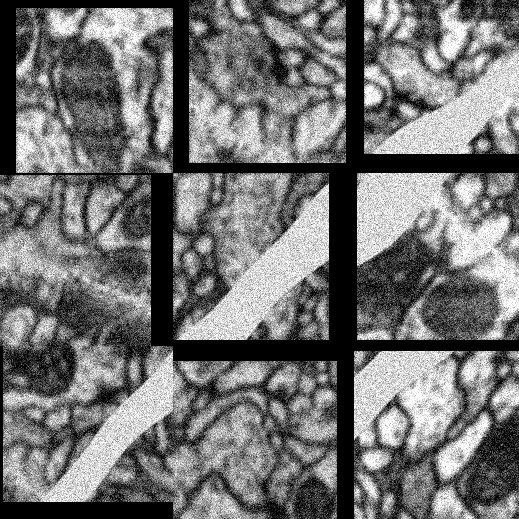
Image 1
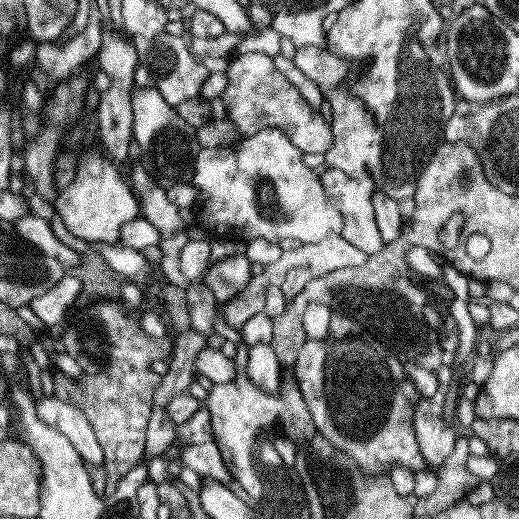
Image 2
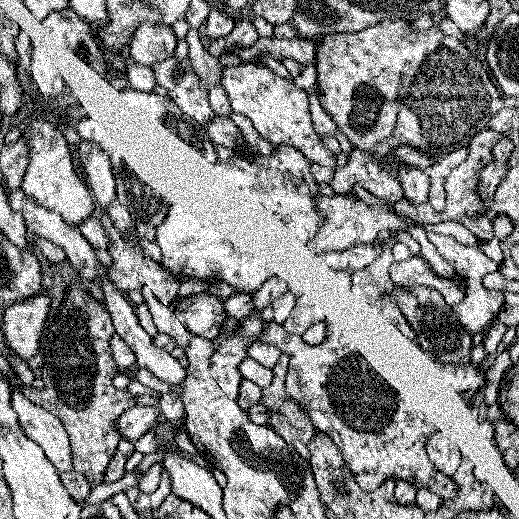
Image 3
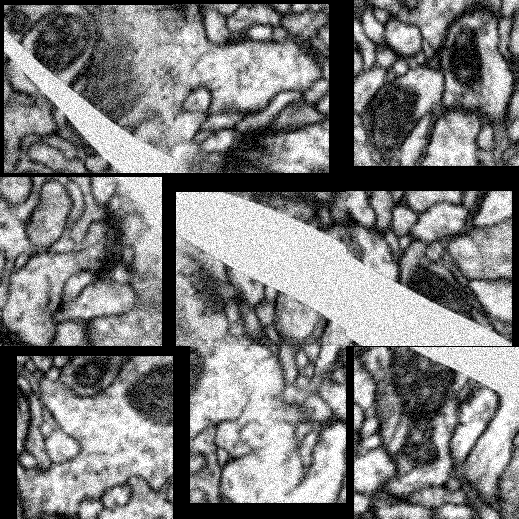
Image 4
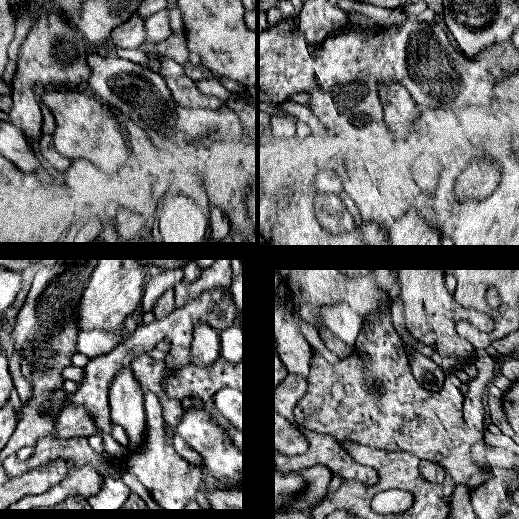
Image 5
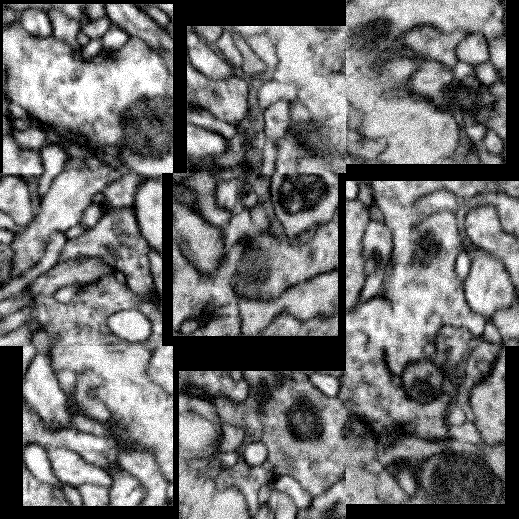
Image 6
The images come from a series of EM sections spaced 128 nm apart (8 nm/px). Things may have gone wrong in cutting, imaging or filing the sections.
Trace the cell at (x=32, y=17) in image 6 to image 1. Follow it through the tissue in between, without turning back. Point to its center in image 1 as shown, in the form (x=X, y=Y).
(x=283, y=385)

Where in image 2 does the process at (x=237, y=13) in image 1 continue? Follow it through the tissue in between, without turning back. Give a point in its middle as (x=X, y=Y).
(x=131, y=294)

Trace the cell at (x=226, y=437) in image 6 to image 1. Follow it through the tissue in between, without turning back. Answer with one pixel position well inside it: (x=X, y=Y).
(x=60, y=419)

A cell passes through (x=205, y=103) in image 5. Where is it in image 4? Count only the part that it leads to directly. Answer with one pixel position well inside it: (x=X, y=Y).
(x=366, y=85)

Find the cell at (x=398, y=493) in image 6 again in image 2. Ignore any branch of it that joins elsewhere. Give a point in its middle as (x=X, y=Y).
(x=404, y=481)

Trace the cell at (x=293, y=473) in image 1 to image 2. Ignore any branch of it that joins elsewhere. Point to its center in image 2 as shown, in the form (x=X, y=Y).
(x=219, y=134)

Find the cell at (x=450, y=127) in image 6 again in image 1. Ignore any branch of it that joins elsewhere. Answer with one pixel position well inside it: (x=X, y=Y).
(x=430, y=396)

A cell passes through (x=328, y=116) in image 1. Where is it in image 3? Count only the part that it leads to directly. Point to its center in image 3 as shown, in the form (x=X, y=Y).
(x=39, y=425)

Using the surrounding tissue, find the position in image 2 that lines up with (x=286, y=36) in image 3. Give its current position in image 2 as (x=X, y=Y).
(x=292, y=23)

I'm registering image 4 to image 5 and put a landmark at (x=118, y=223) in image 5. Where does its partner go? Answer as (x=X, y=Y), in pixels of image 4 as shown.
(x=400, y=252)

